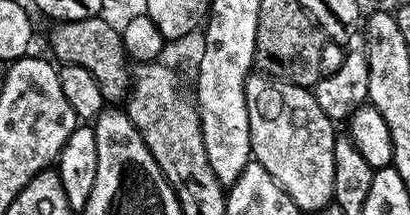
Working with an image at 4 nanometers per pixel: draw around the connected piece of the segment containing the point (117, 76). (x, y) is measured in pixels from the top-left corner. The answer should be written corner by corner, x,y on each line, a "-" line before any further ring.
103,17
82,19
81,21
56,22
51,31
51,51
60,64
72,63
89,69
89,73
101,88
101,97
108,104
119,105
131,91
132,64
123,48
123,37
118,26
106,23

